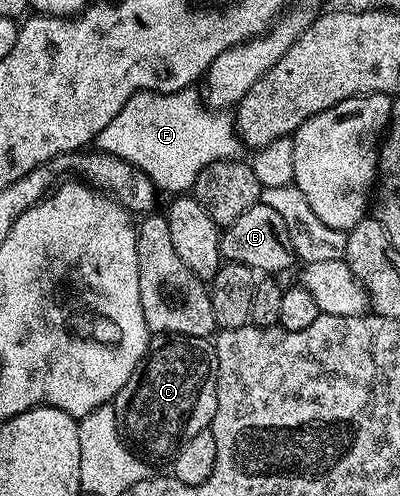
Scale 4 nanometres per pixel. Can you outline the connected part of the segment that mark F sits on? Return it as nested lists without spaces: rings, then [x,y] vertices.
[[[196,88],[180,89],[174,93],[139,92],[127,103],[123,103],[123,111],[99,131],[95,142],[102,153],[110,153],[147,174],[162,194],[185,195],[192,190],[195,179],[199,179],[199,171],[216,161],[231,161],[242,152],[243,146],[237,135],[234,118],[228,112],[210,108]]]

